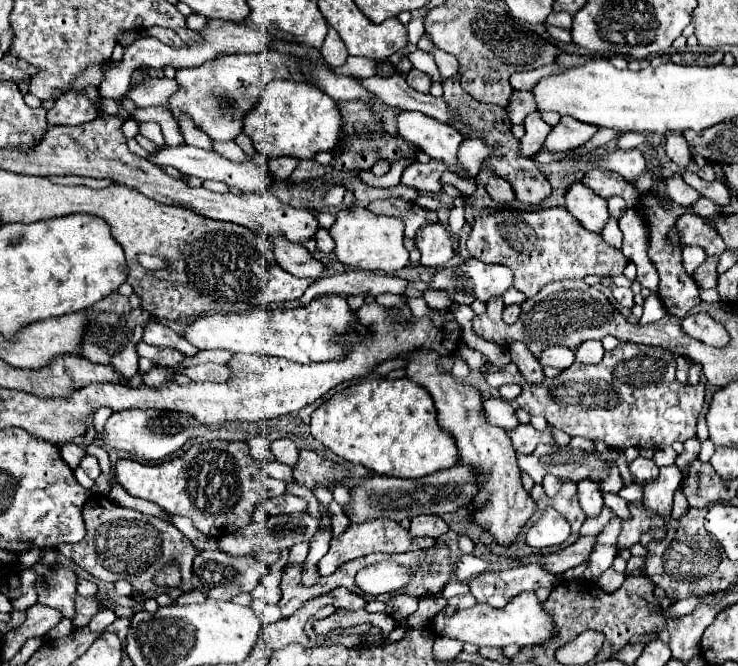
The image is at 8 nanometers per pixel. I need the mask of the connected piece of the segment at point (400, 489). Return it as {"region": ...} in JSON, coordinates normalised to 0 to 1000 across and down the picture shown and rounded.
{"region":[[[617,697],[614,703],[587,709],[565,721],[543,721],[530,715],[505,715],[495,727],[476,736],[478,757],[465,769],[476,784],[495,784],[503,778],[530,778],[535,784],[546,778],[560,778],[568,772],[603,772],[622,760],[633,760],[636,748],[646,739],[646,715],[638,703]]]}

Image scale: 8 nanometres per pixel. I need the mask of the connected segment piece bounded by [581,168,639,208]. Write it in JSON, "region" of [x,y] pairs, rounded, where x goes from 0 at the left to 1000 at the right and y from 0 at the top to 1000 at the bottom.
{"region":[[[814,252],[795,255],[787,273],[820,300],[828,294],[841,294],[852,312],[860,312],[863,306],[863,297],[866,297],[863,282],[847,273],[847,267],[841,267],[839,261],[831,261],[828,255],[814,255]]]}

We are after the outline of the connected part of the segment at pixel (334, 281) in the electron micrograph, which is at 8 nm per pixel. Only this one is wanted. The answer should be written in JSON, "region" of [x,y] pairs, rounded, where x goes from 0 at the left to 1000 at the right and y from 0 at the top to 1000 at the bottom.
{"region":[[[476,405],[476,408],[465,408],[465,411],[454,411],[454,414],[438,414],[438,417],[427,420],[413,435],[411,447],[405,447],[405,459],[419,456],[424,447],[430,447],[435,441],[462,441],[462,444],[478,444],[478,441],[511,444],[519,438],[549,441],[551,429],[554,429],[554,423],[549,417]]]}

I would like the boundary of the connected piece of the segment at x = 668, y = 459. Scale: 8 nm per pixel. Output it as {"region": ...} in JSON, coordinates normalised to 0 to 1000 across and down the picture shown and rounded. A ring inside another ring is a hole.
{"region":[[[896,673],[896,676],[888,676],[888,697],[890,700],[904,700],[904,697],[915,697],[915,688],[917,688],[917,679],[912,673]]]}

